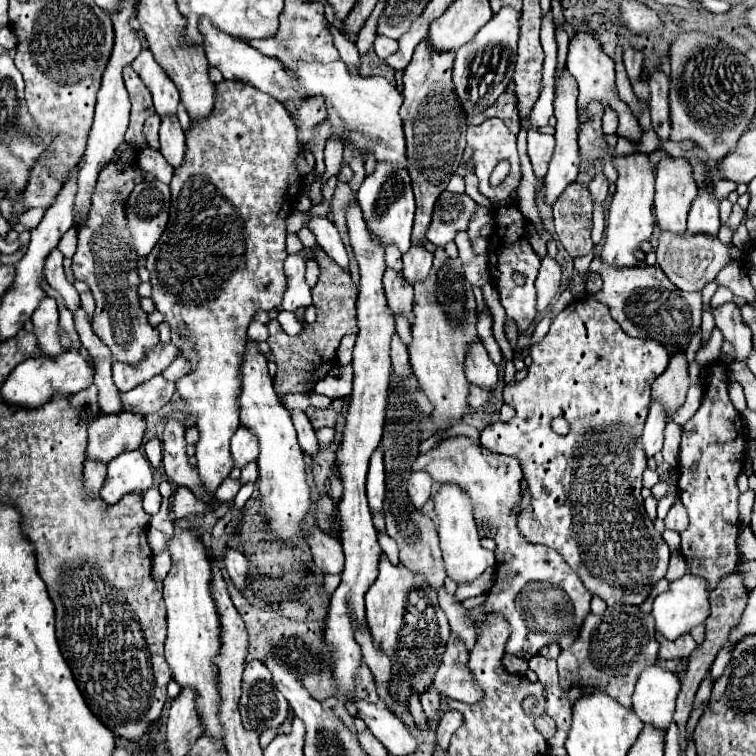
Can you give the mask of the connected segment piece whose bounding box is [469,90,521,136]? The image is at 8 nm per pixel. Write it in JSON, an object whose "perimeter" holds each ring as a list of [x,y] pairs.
{"perimeter":[[[505,90],[491,108],[487,108],[481,116],[473,116],[469,122],[471,122],[473,126],[477,126],[477,124],[485,122],[487,118],[501,118],[501,120],[507,124],[507,128],[517,136],[519,130],[521,130],[521,122],[519,122],[517,112],[513,110],[513,92]]]}

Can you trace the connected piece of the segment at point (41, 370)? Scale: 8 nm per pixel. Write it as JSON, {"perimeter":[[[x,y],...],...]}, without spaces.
{"perimeter":[[[67,352],[67,354],[61,354],[61,356],[55,356],[55,360],[49,358],[49,356],[39,356],[39,358],[21,362],[9,374],[7,382],[1,386],[1,396],[3,396],[5,402],[15,404],[15,406],[39,408],[45,402],[49,402],[55,392],[73,394],[77,390],[87,388],[89,384],[93,384],[93,372],[95,372],[93,358],[91,356],[83,358],[79,352]]]}

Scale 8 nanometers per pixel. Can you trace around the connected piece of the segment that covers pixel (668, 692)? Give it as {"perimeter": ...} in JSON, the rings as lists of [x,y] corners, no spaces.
{"perimeter":[[[653,664],[645,668],[637,680],[633,710],[645,724],[653,724],[665,730],[673,718],[673,704],[679,690],[679,678],[671,670]]]}

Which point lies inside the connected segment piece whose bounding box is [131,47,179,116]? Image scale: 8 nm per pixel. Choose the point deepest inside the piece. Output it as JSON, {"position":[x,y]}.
{"position":[164,92]}

